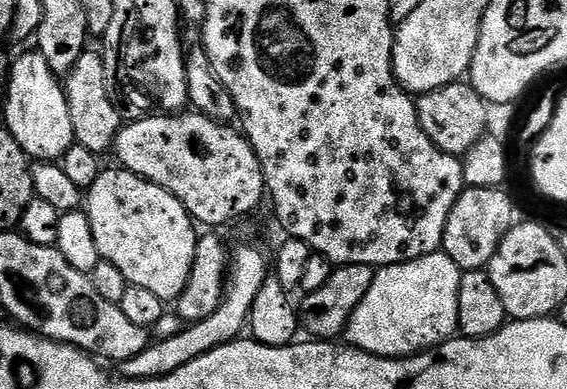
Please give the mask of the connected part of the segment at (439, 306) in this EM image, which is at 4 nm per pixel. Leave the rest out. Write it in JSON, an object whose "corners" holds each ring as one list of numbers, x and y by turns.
{"corners":[[444,250,427,254,423,258,415,258,411,262,392,264,386,268,378,268,373,273,371,290,367,290,363,302,351,314,349,325,343,333,350,345,376,356,385,356,388,360,397,360,400,356,417,356,430,348,438,348,444,340,452,340,459,329,459,286,463,270,451,262]]}

